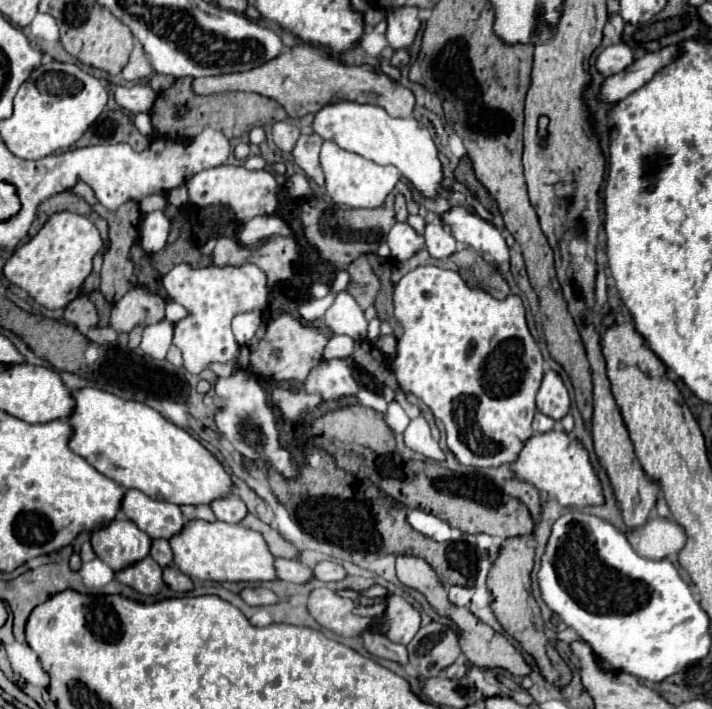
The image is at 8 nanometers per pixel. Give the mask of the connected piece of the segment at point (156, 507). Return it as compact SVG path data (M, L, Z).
M129 490L123 500L123 514L135 522L145 534L155 538L171 540L185 528L185 518L177 504L153 500L143 492Z

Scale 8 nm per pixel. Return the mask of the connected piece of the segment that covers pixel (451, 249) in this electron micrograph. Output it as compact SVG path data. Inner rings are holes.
M439 218L425 224L423 236L425 236L425 248L433 258L443 260L457 252L457 242L453 240L453 236L449 236L449 232L445 232Z

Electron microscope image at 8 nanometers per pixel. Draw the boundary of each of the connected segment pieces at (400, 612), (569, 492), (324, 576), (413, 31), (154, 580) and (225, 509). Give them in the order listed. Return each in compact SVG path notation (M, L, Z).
M387 596L387 630L385 636L397 644L409 644L421 626L421 614L403 596Z
M565 430L535 434L529 438L529 444L525 444L513 466L521 480L533 484L539 492L551 494L561 506L585 508L605 504L601 482L595 468L591 466L589 452L581 440L573 440Z
M321 562L315 566L315 578L321 580L321 582L327 582L327 584L333 584L333 582L339 582L347 576L345 568L337 562Z
M415 6L393 8L387 12L385 36L387 36L387 42L393 50L401 50L401 48L411 46L419 28L421 28L421 20L419 20L419 10Z
M151 556L141 560L141 564L133 564L133 568L125 568L117 572L115 578L145 596L155 596L165 586L163 568Z
M231 496L229 500L215 500L211 508L221 522L229 522L229 524L239 524L247 516L247 506L235 496Z

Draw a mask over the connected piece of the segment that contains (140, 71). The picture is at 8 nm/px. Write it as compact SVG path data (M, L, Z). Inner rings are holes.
M137 42L133 52L131 52L131 58L127 62L127 66L123 68L121 76L125 80L141 80L141 78L147 78L151 74L151 64L143 52L143 46Z

